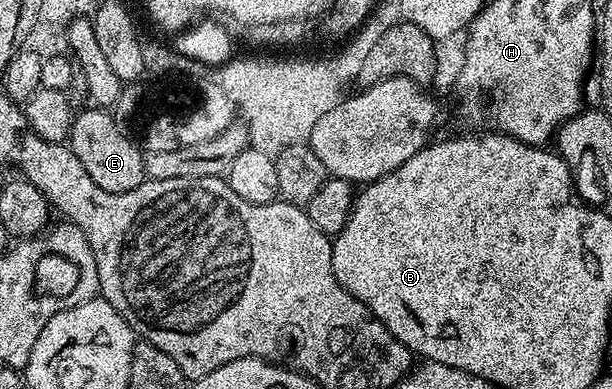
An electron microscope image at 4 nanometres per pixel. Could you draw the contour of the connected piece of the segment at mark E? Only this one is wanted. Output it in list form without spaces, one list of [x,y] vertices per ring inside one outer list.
[[[88,106],[85,112],[77,111],[72,121],[72,133],[69,134],[67,143],[72,149],[72,153],[82,162],[82,170],[94,178],[102,190],[111,192],[125,192],[134,190],[134,186],[144,183],[145,153],[141,145],[136,144],[120,129],[118,121],[112,117],[111,111],[99,106]]]

